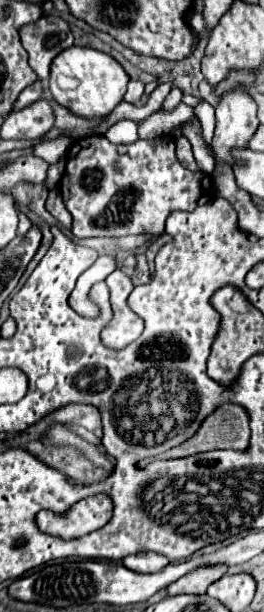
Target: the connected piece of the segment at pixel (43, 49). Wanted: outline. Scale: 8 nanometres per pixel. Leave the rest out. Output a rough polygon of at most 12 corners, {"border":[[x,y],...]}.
{"border":[[61,16],[19,28],[29,66],[47,82],[51,60],[73,44]]}

